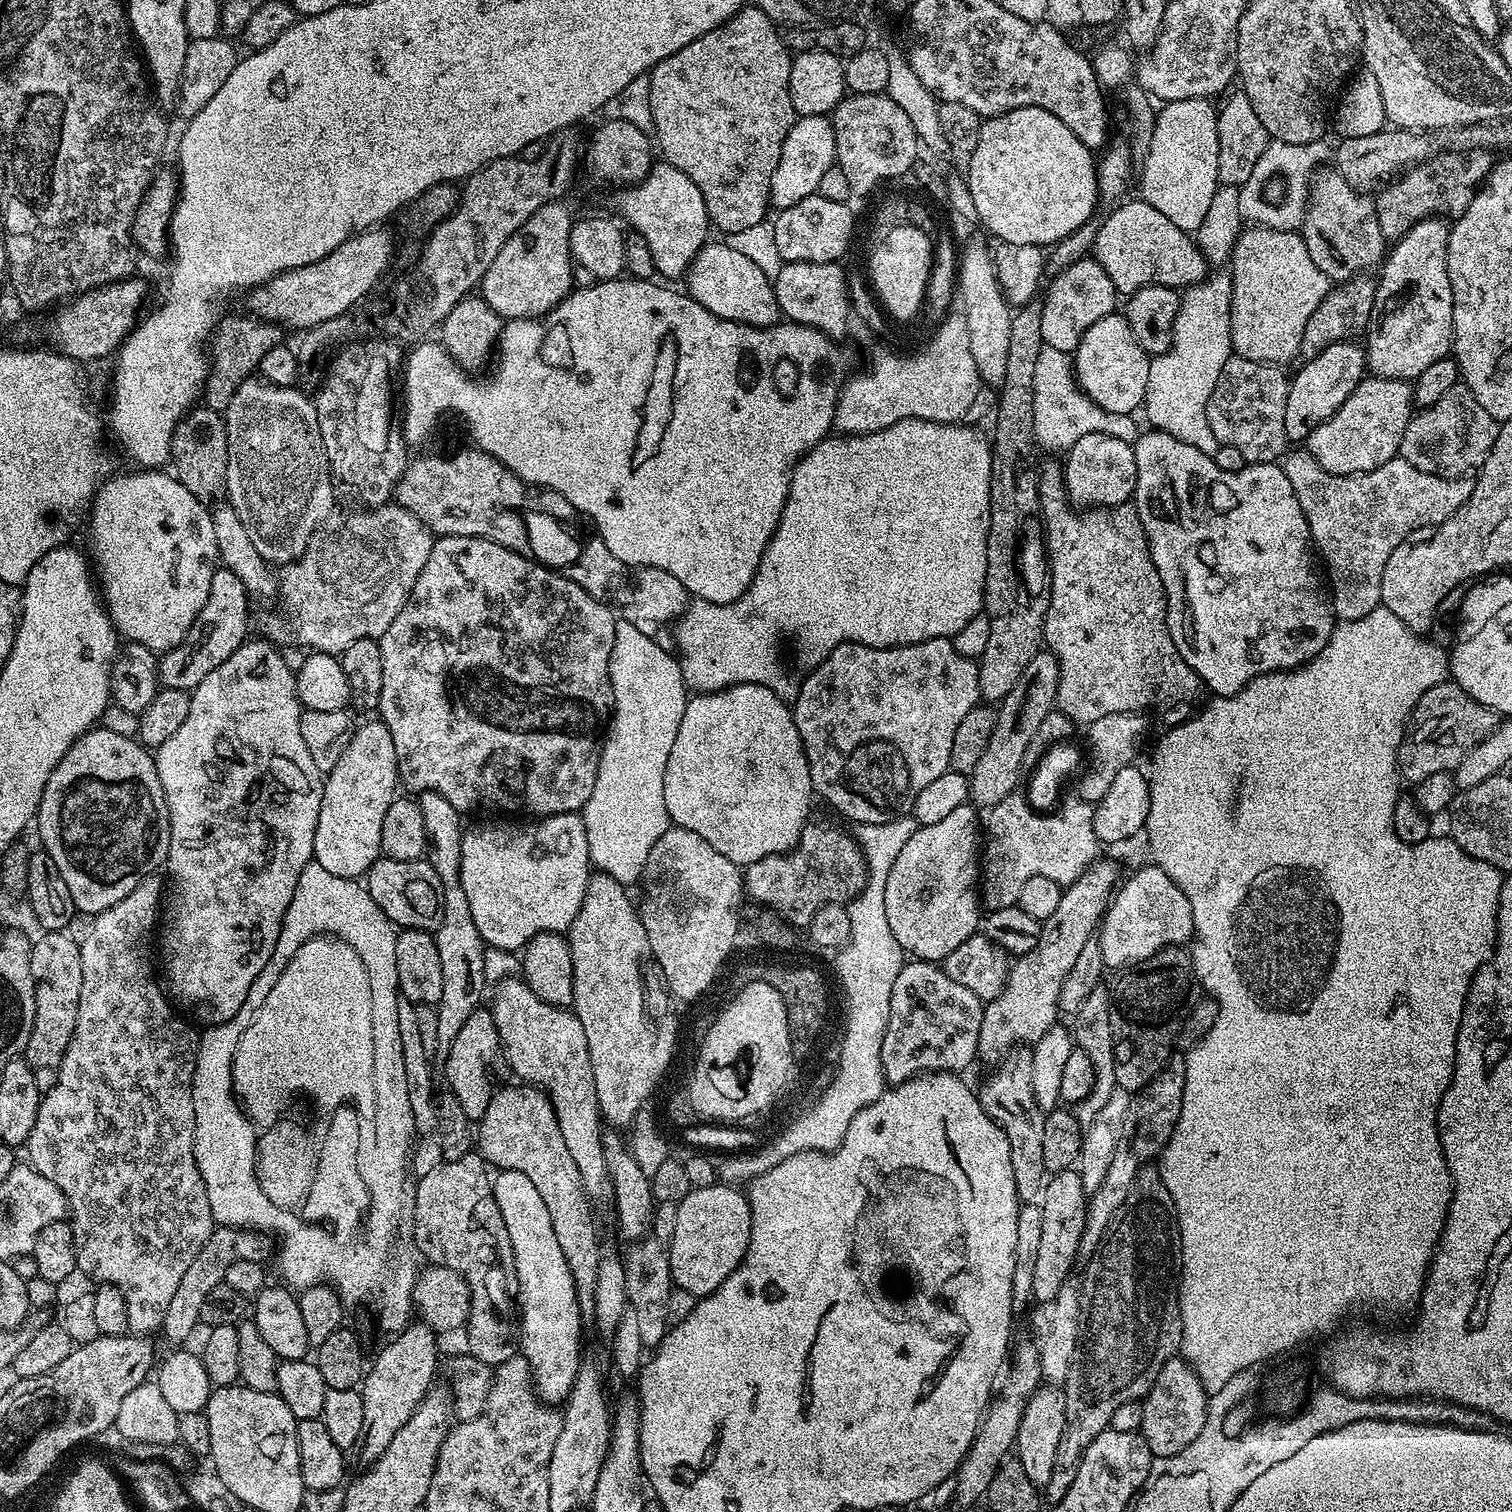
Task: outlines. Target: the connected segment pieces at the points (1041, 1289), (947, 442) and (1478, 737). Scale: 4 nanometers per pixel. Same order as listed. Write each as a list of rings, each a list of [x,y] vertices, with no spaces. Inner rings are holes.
[[[1068,1169],[1053,1173],[1047,1179],[1040,1199],[1042,1231],[1032,1283],[1032,1297],[1036,1302],[1052,1303],[1061,1286],[1069,1281],[1069,1274],[1079,1257],[1087,1203],[1088,1193],[1082,1186],[1079,1171]]]
[[[906,418],[904,421],[895,422],[892,426],[886,426],[877,432],[862,433],[860,435],[829,435],[822,442],[818,442],[818,446],[814,446],[805,456],[793,466],[788,478],[788,497],[784,503],[782,510],[782,518],[778,522],[778,526],[774,530],[774,534],[770,538],[770,542],[766,546],[766,550],[762,554],[762,562],[758,562],[758,570],[754,574],[754,578],[750,582],[750,586],[737,598],[729,604],[715,604],[714,602],[706,602],[705,600],[693,599],[684,612],[679,616],[674,624],[674,648],[678,653],[680,669],[684,675],[684,682],[688,685],[693,693],[701,692],[720,692],[724,688],[729,688],[735,684],[761,684],[767,688],[774,689],[779,696],[788,698],[794,692],[794,680],[788,677],[786,669],[780,665],[780,656],[776,653],[776,639],[780,635],[792,636],[792,640],[796,643],[796,656],[802,663],[807,666],[815,666],[824,660],[830,653],[836,649],[839,644],[865,644],[871,648],[899,648],[901,644],[917,644],[923,640],[930,638],[949,638],[956,635],[958,630],[962,630],[962,626],[966,626],[966,622],[970,622],[970,618],[981,615],[984,607],[984,583],[986,582],[986,538],[990,534],[990,474],[991,474],[991,458],[992,446],[987,435],[983,436],[976,428],[967,428],[964,422],[943,424],[940,421],[924,421],[922,418]]]
[[[1451,679],[1443,680],[1440,684],[1430,686],[1412,711],[1408,720],[1408,727],[1404,729],[1402,742],[1396,747],[1396,761],[1400,771],[1401,781],[1410,782],[1409,785],[1421,784],[1430,774],[1452,772],[1494,731],[1498,723],[1498,713],[1482,706],[1462,686],[1452,683]]]

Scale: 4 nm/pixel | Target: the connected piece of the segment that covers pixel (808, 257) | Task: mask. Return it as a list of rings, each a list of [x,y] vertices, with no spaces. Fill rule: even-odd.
[[[819,194],[802,198],[802,202],[794,202],[794,206],[789,208],[779,209],[771,223],[781,261],[843,261],[843,256],[848,252],[848,243],[852,240],[852,227],[856,224],[850,209],[848,204],[830,202],[830,198],[822,198]]]

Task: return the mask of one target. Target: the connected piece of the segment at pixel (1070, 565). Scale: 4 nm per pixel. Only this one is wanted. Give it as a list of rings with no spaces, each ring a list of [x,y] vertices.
[[[1059,463],[1048,464],[1038,472],[1040,490],[1040,514],[1044,521],[1044,538],[1052,593],[1050,606],[1044,619],[1044,644],[1047,651],[1056,655],[1060,677],[1056,691],[1055,707],[1068,715],[1069,720],[1077,725],[1087,726],[1098,718],[1106,718],[1106,714],[1122,714],[1123,712],[1143,713],[1143,708],[1151,704],[1192,704],[1206,689],[1201,684],[1198,674],[1186,666],[1182,654],[1178,654],[1178,646],[1174,646],[1174,638],[1170,638],[1168,629],[1168,599],[1162,586],[1162,578],[1158,578],[1158,570],[1154,566],[1154,558],[1148,549],[1148,539],[1144,533],[1142,522],[1138,518],[1135,503],[1119,504],[1113,508],[1089,508],[1077,510],[1068,503],[1068,491],[1064,489],[1064,469]]]

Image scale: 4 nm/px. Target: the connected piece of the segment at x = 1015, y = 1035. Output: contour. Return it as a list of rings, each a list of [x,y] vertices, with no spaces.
[[[1097,858],[1074,883],[1061,891],[1054,914],[1050,914],[1050,918],[1040,925],[1038,946],[1011,961],[1008,977],[998,998],[984,1004],[976,1051],[981,1061],[999,1062],[1017,1046],[1034,1045],[1042,1034],[1046,1034],[1046,1030],[1057,1027],[1058,994],[1062,994],[1062,982],[1066,982],[1066,974],[1070,974],[1082,946],[1086,946],[1086,942],[1093,939],[1100,928],[1121,880],[1120,868],[1114,861]]]

